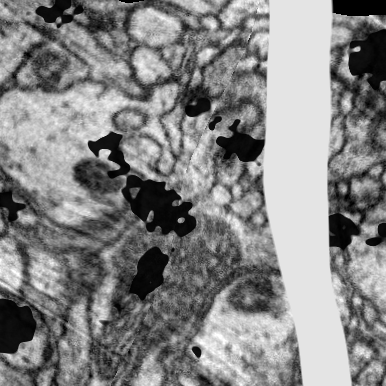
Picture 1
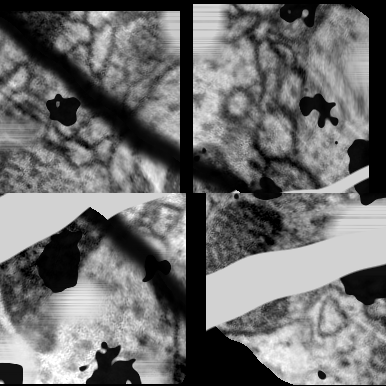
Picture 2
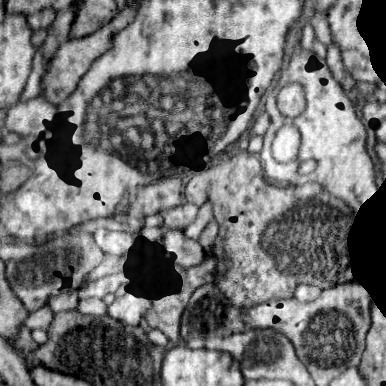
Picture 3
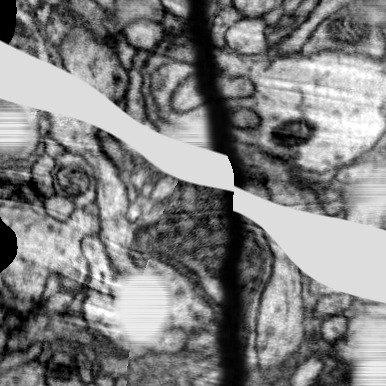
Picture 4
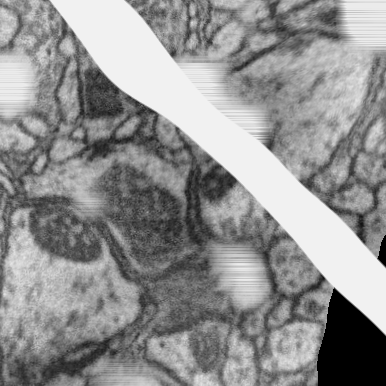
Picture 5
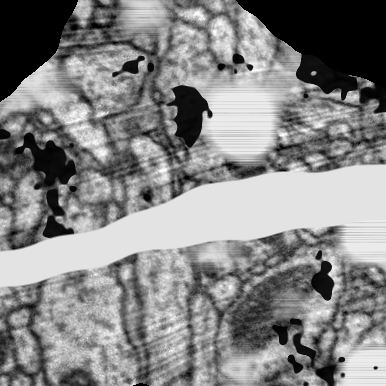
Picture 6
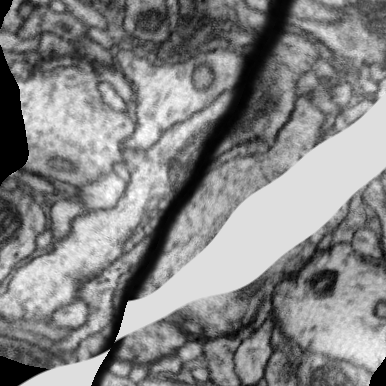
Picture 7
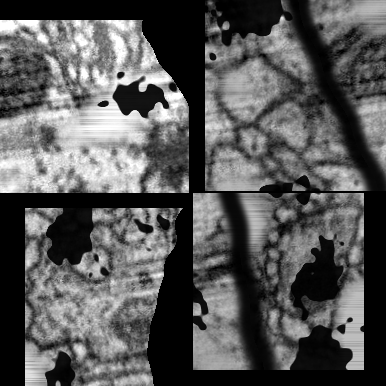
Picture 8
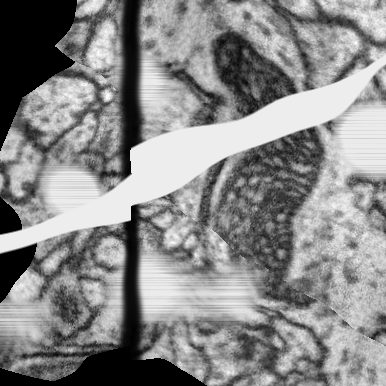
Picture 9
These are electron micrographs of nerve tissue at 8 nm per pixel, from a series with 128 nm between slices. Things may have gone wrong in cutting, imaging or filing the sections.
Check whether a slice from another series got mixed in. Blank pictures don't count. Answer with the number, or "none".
6

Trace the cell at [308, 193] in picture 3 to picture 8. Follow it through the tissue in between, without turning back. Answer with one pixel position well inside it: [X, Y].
[117, 317]

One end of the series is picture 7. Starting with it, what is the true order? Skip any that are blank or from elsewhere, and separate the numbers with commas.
7, 4, 1, 5, 8, 9, 2, 3

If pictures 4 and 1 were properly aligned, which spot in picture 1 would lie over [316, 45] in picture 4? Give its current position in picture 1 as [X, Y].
[71, 71]

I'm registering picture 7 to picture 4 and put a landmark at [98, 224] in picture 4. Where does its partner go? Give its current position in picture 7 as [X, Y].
[131, 171]

